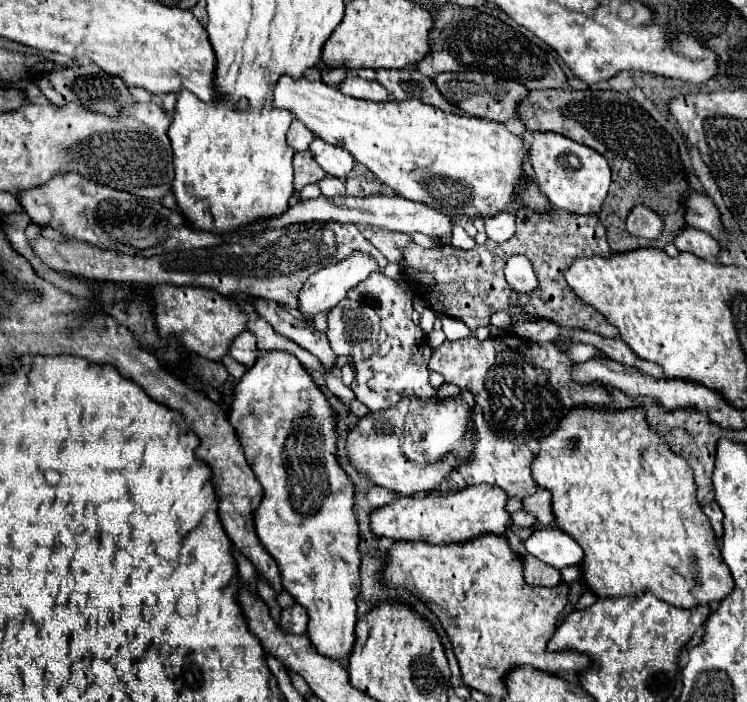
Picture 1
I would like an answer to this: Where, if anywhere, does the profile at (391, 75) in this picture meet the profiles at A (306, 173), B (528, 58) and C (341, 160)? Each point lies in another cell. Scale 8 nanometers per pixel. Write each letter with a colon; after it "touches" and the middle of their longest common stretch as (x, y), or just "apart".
A: apart
B: touches (422, 73)
C: apart

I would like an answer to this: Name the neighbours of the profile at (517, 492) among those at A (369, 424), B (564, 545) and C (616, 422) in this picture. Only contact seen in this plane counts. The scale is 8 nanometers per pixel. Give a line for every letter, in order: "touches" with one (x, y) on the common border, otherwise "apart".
A: touches (471, 442)
B: apart
C: touches (531, 471)

